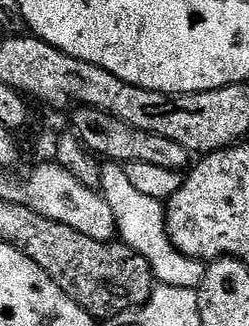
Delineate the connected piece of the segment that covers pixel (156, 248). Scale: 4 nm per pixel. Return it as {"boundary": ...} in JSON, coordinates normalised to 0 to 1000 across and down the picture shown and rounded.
{"boundary":[[[430,500],[398,521],[394,577],[458,641],[462,672],[486,712],[486,733],[534,770],[550,770],[606,813],[606,828],[639,874],[691,874],[795,890],[823,856],[831,813],[811,798],[751,788],[687,736],[671,706],[671,644],[659,620],[598,610],[570,586],[550,586],[518,555],[506,515],[478,500]]]}

